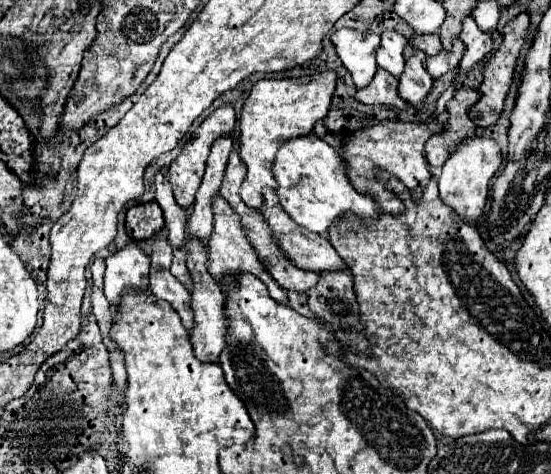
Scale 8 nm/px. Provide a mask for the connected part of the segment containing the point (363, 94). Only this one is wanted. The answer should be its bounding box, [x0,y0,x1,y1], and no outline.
[356,69,410,109]

